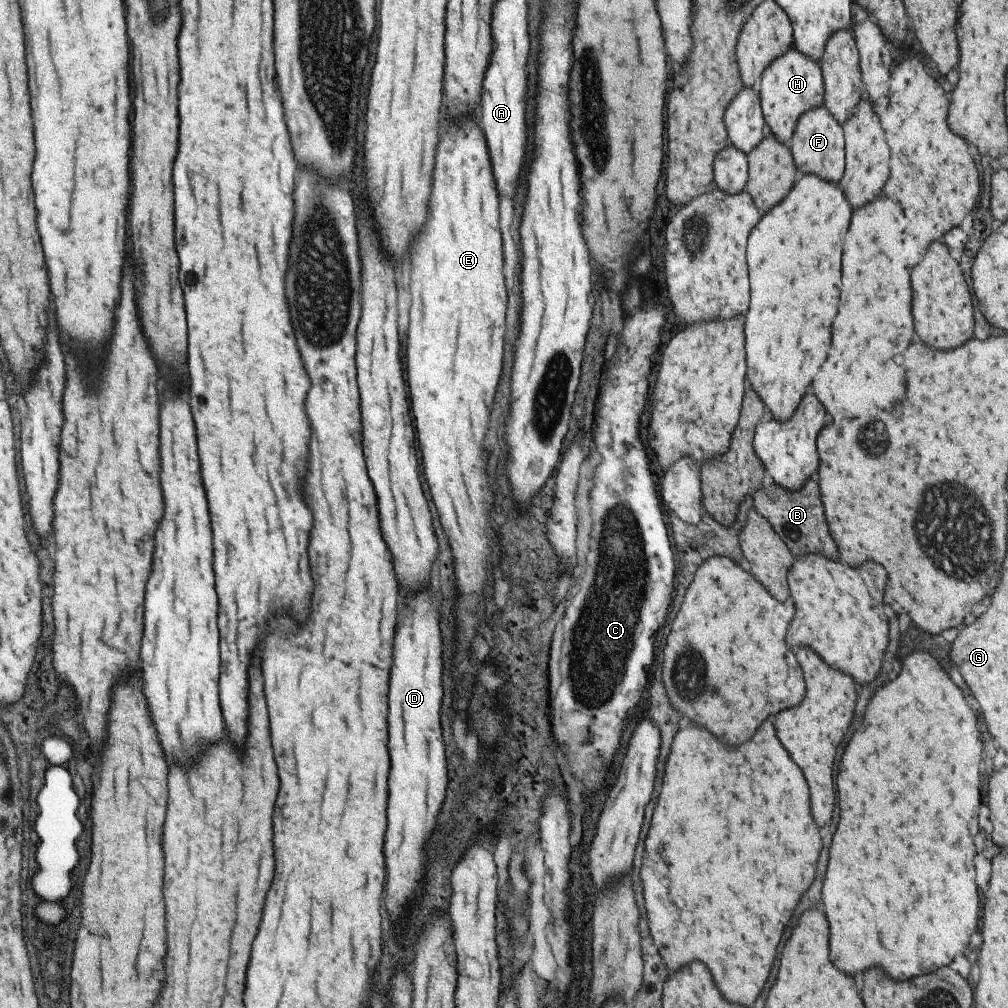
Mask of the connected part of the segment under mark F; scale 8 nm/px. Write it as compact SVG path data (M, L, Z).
M823 105L811 108L797 118L787 146L799 174L815 174L831 184L839 182L844 170L844 135L842 126Z

